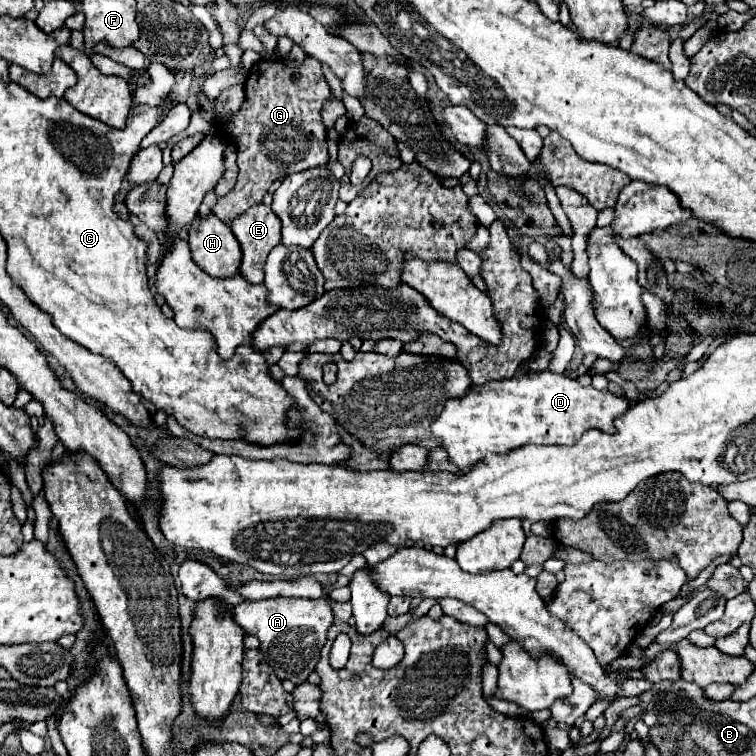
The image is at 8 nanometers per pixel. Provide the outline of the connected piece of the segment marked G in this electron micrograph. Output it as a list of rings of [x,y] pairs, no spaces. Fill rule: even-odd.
[[[312,57],[304,61],[296,81],[290,79],[290,69],[282,61],[262,59],[252,65],[244,85],[244,105],[240,105],[240,113],[232,117],[232,125],[226,127],[226,135],[236,141],[240,173],[236,187],[228,195],[218,197],[212,209],[218,219],[230,225],[240,213],[262,203],[268,187],[282,175],[328,163],[326,127],[320,111],[330,93],[322,75],[322,65]]]

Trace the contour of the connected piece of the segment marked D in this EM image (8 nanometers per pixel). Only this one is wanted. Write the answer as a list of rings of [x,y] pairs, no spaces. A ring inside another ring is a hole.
[[[538,371],[522,377],[512,377],[504,381],[490,381],[484,385],[472,385],[468,393],[460,399],[450,399],[442,409],[440,417],[432,423],[432,433],[442,439],[442,447],[448,451],[450,461],[462,471],[474,469],[488,455],[506,455],[512,449],[524,445],[572,445],[576,443],[588,429],[600,429],[606,433],[614,431],[614,419],[628,409],[628,399],[614,395],[610,391],[598,391],[592,385],[582,387],[578,381],[556,375],[548,371]]]

